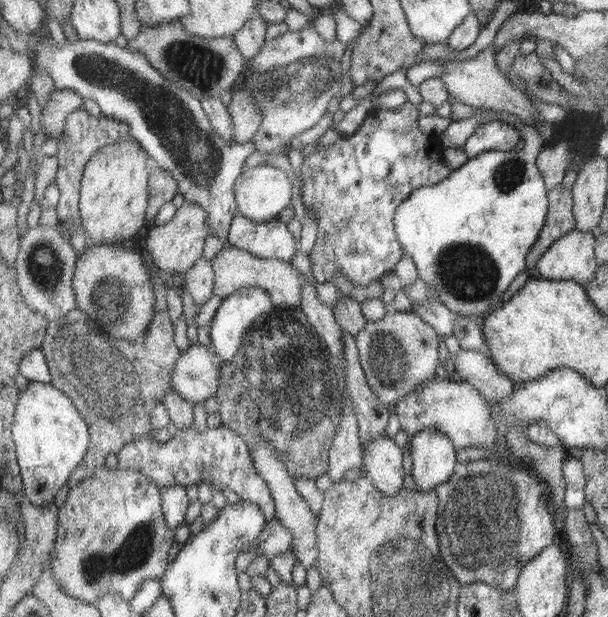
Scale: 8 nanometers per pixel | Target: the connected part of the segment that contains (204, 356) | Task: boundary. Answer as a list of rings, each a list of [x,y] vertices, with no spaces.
[[[199,343],[190,345],[178,358],[172,373],[174,391],[194,404],[216,397],[221,387],[223,362],[216,350]]]

